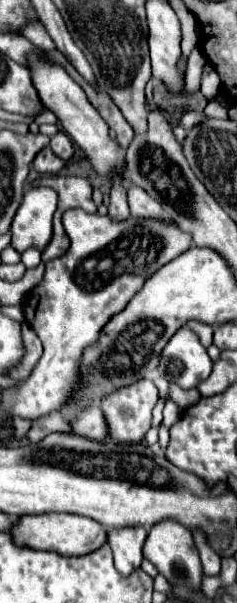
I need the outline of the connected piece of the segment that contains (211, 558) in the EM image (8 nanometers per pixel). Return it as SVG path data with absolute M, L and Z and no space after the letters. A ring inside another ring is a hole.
M192 534L192 536L194 536L194 544L196 544L198 552L200 552L204 574L216 576L220 572L220 556L218 556L218 552L212 550L210 546L206 546L206 538L202 538L202 534Z

